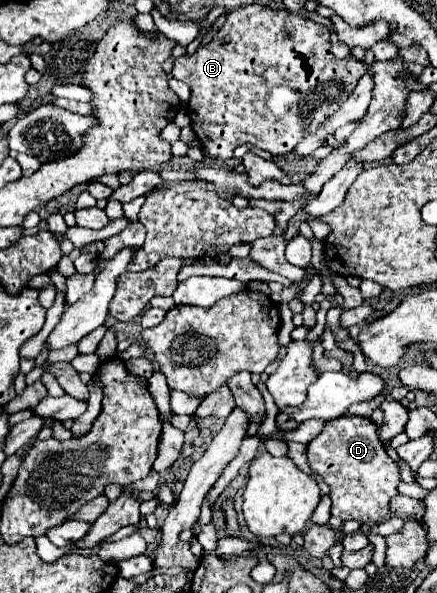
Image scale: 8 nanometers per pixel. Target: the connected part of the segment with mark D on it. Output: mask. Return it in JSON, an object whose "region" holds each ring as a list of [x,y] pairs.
{"region":[[[338,417],[324,425],[322,433],[308,443],[308,465],[312,471],[320,473],[324,481],[330,487],[332,497],[332,515],[340,517],[342,521],[358,521],[362,531],[372,529],[374,525],[380,525],[390,515],[390,499],[398,495],[398,483],[400,479],[400,467],[396,461],[386,453],[378,425],[374,425],[370,419],[364,417]]]}

